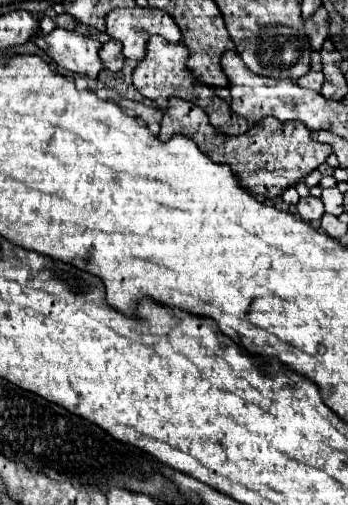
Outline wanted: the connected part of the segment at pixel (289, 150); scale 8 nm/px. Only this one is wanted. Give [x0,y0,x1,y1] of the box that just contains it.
[159,99,331,199]

